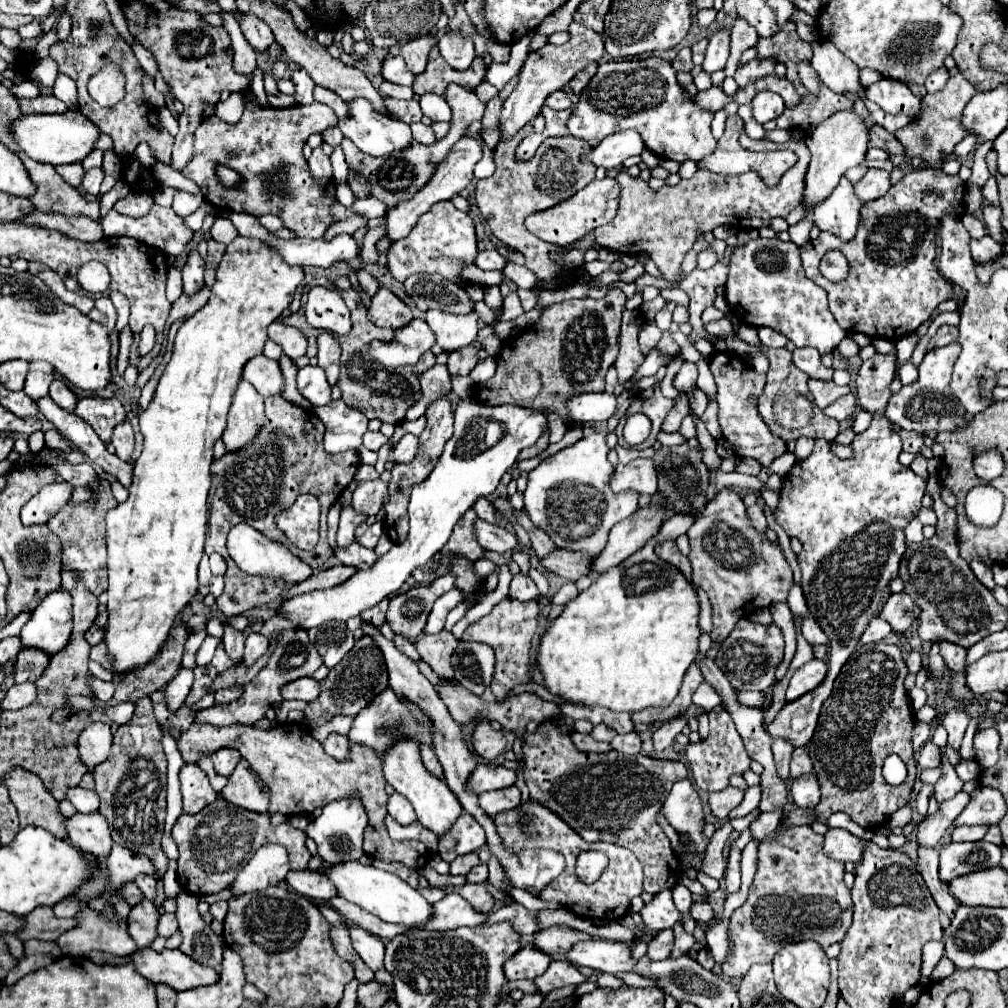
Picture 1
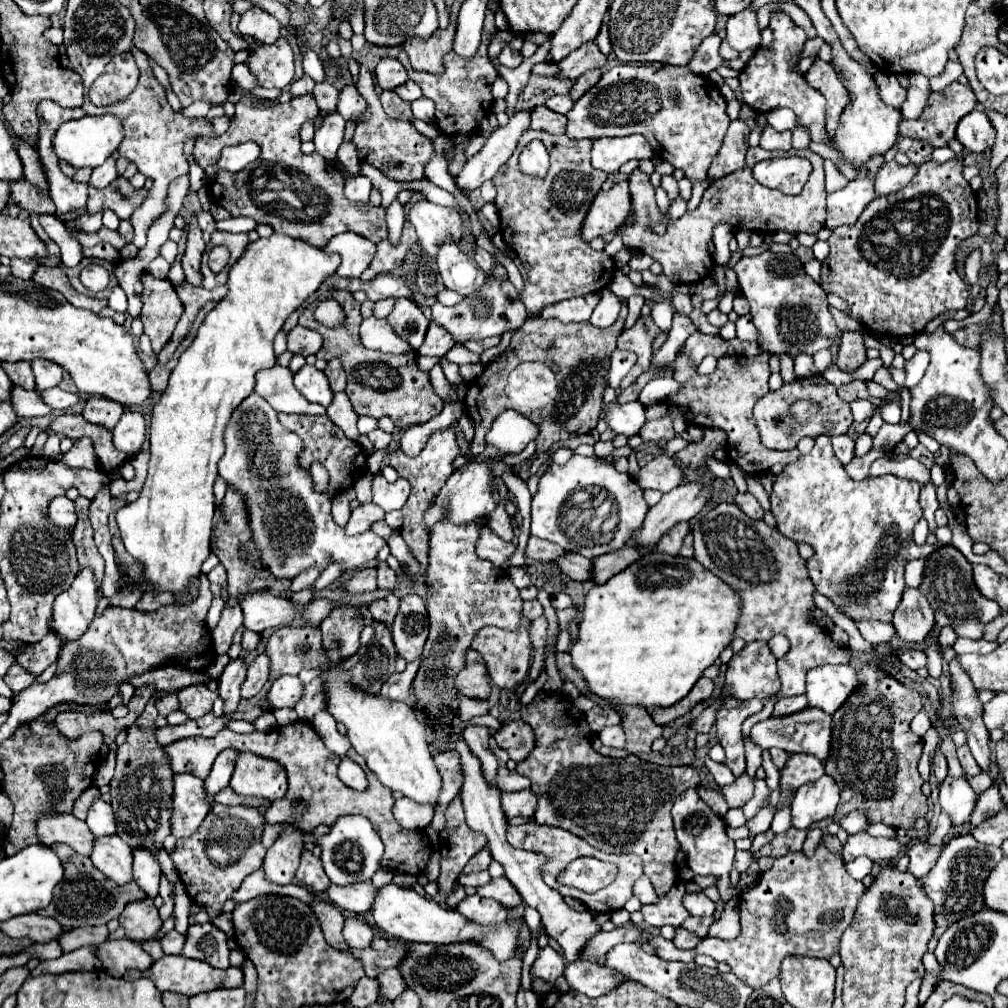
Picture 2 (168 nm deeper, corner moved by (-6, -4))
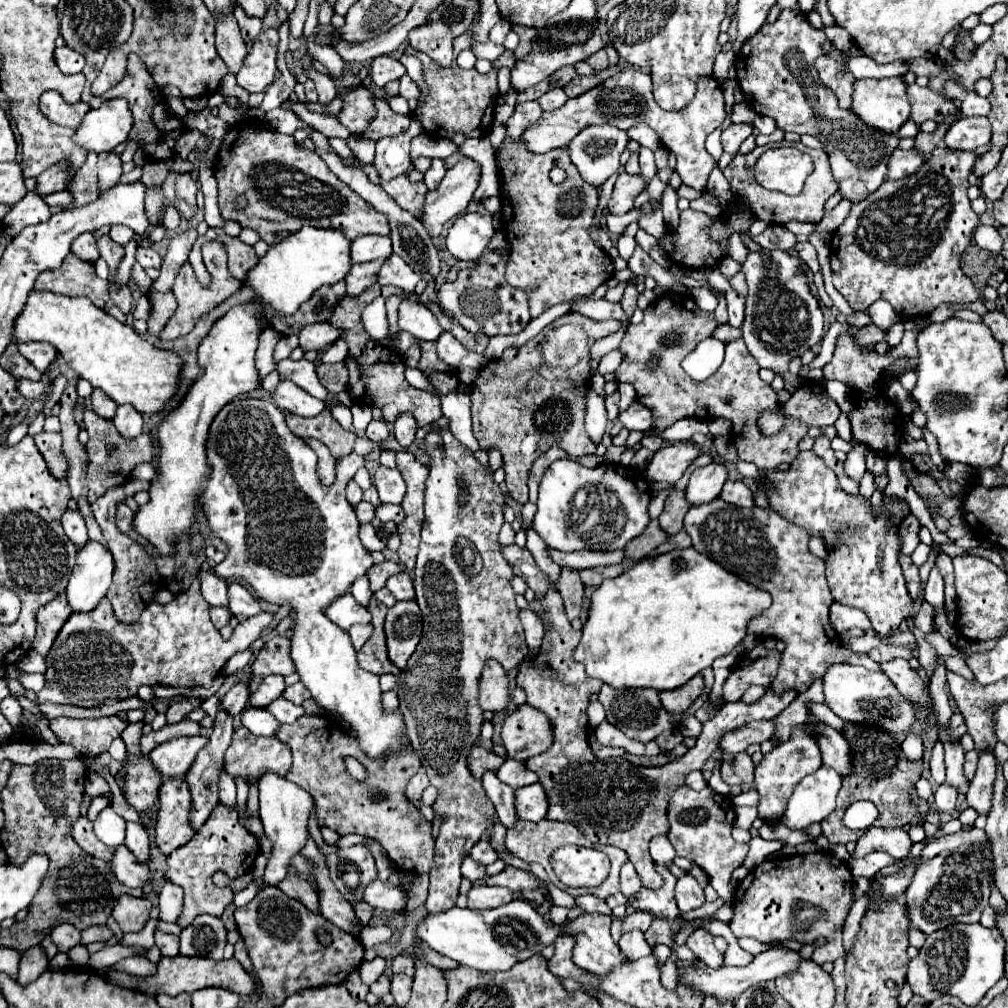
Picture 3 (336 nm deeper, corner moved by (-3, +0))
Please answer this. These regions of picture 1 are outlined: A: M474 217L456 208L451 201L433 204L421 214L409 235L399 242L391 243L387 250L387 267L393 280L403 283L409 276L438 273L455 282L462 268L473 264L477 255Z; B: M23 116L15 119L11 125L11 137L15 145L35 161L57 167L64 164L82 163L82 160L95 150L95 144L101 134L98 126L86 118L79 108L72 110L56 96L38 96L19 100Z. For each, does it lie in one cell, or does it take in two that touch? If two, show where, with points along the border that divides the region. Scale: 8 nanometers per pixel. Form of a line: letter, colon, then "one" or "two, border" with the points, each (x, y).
A: one
B: two, border (68, 110), (60, 113), (32, 113), (23, 115)

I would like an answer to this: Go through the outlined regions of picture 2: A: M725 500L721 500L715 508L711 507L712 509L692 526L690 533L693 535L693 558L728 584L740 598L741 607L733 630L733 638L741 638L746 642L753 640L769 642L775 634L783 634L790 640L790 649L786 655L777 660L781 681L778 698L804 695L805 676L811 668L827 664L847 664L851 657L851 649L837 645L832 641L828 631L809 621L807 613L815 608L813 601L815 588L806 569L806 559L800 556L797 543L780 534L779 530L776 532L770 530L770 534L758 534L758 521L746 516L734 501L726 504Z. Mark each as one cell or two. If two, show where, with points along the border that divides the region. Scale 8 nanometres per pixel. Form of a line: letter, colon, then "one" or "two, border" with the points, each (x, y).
A: one

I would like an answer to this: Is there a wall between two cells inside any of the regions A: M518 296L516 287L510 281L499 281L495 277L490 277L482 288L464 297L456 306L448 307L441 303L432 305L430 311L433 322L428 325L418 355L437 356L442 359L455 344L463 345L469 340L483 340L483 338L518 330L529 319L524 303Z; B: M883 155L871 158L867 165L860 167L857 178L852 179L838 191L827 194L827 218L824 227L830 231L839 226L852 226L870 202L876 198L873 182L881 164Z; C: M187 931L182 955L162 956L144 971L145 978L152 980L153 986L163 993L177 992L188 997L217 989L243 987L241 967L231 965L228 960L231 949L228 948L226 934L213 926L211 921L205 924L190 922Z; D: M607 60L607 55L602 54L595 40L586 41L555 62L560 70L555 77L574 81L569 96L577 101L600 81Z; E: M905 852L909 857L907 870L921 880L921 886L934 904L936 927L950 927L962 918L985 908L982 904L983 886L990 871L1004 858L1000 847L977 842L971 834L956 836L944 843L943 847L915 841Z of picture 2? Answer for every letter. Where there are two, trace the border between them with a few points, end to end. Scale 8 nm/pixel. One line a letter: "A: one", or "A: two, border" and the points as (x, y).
A: two, border (433, 322), (440, 325), (455, 343)
B: one
C: two, border (181, 955), (205, 961), (215, 967), (225, 968), (231, 965)
D: two, border (602, 69), (600, 67), (589, 69), (574, 81)
E: two, border (943, 847), (935, 863), (921, 881)

